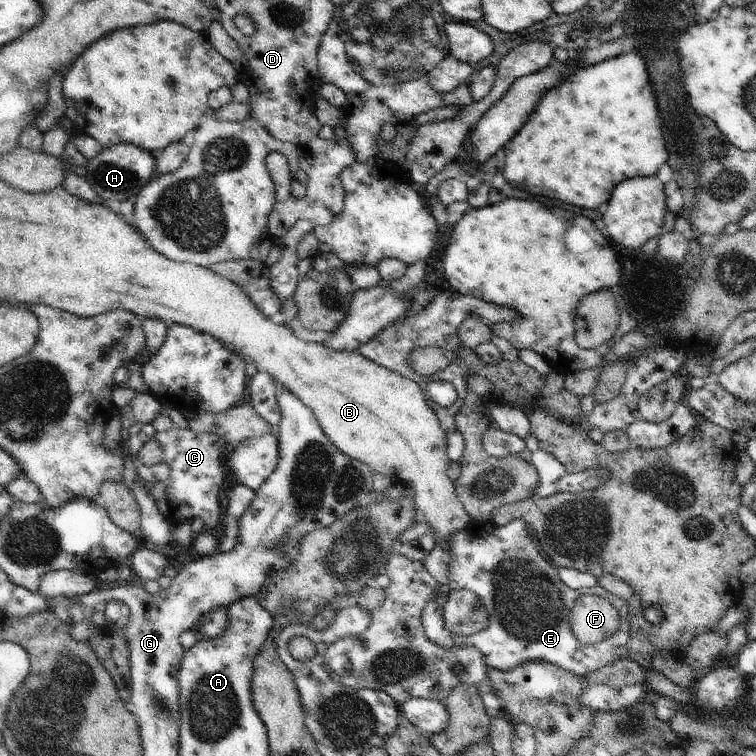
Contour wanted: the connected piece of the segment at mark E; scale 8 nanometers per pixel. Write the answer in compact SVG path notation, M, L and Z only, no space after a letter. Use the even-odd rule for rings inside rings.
M514 519L510 521L507 525L496 526L492 520L484 521L484 522L475 522L473 525L470 525L464 531L460 531L458 534L455 534L448 543L438 543L433 549L430 554L426 555L426 558L421 562L424 565L424 568L432 575L434 578L439 582L439 589L435 594L435 597L432 600L429 600L424 607L422 613L422 622L425 628L426 636L429 638L430 641L434 641L437 645L441 647L468 647L474 646L479 651L481 651L483 658L487 665L492 669L498 669L501 671L507 671L513 669L516 665L521 665L526 661L548 661L558 665L560 668L567 670L568 672L574 673L579 675L580 677L588 676L590 673L599 671L601 668L604 668L607 664L614 662L616 659L627 656L627 644L629 641L629 630L630 630L630 623L627 619L628 614L628 605L627 601L618 598L615 594L608 592L604 589L602 592L599 586L592 588L588 592L596 595L600 595L602 597L606 597L610 602L614 605L614 608L618 611L619 614L619 627L616 632L610 636L609 639L603 640L602 642L596 643L595 645L582 645L581 642L574 636L572 632L569 620L571 615L572 607L575 605L576 599L580 595L584 595L587 593L585 590L575 590L571 589L569 586L566 586L559 577L557 566L554 566L552 562L550 562L542 550L534 543L534 540L530 537L528 533L529 524L522 520L522 519ZM456 589L468 589L474 591L478 596L480 602L483 604L483 607L487 610L489 614L489 621L490 624L480 633L476 633L471 637L465 637L464 635L455 635L450 634L446 627L444 626L444 605L447 601L447 596L449 592L452 592Z

